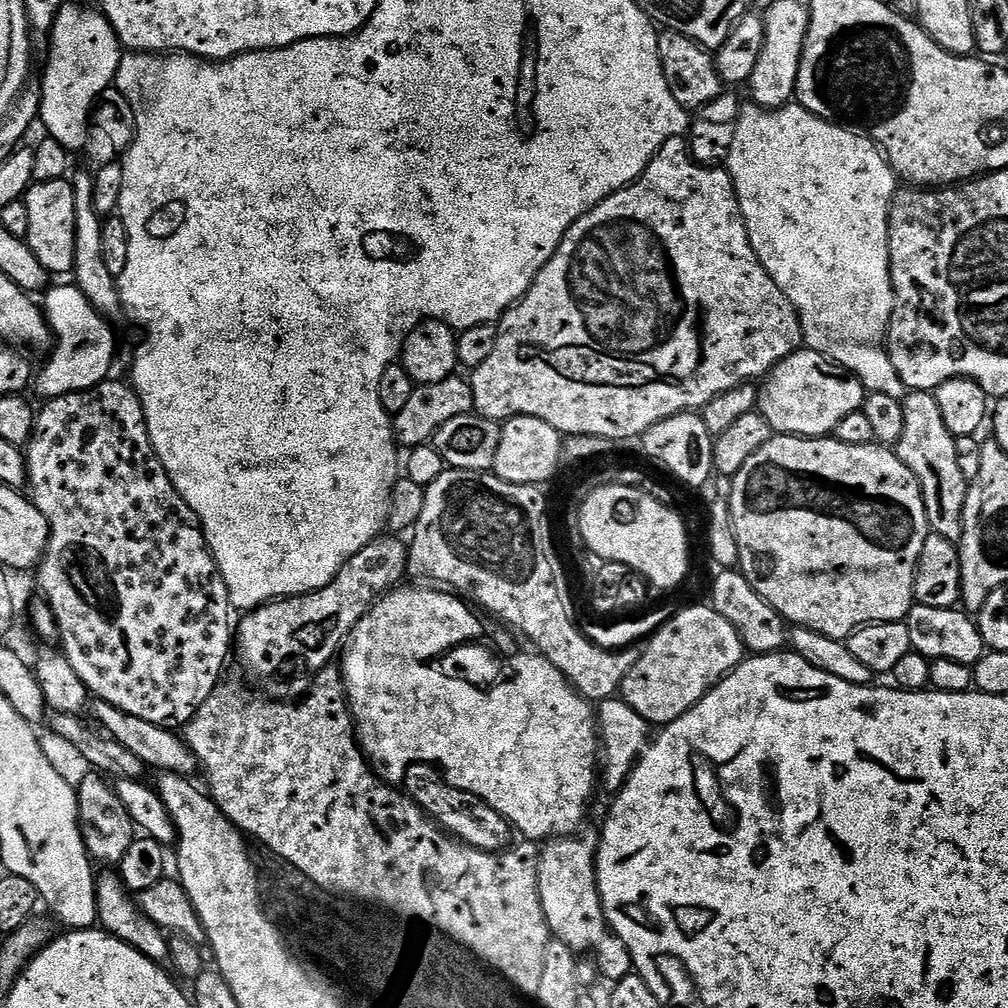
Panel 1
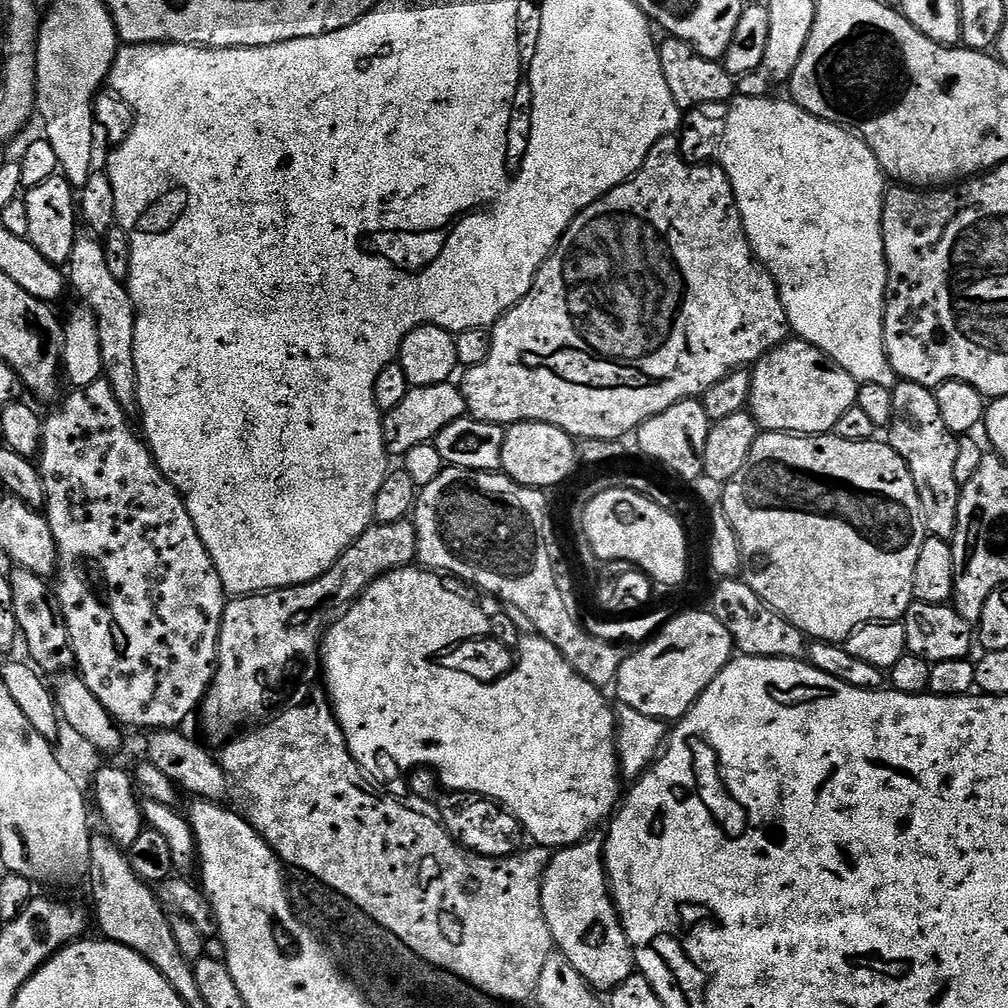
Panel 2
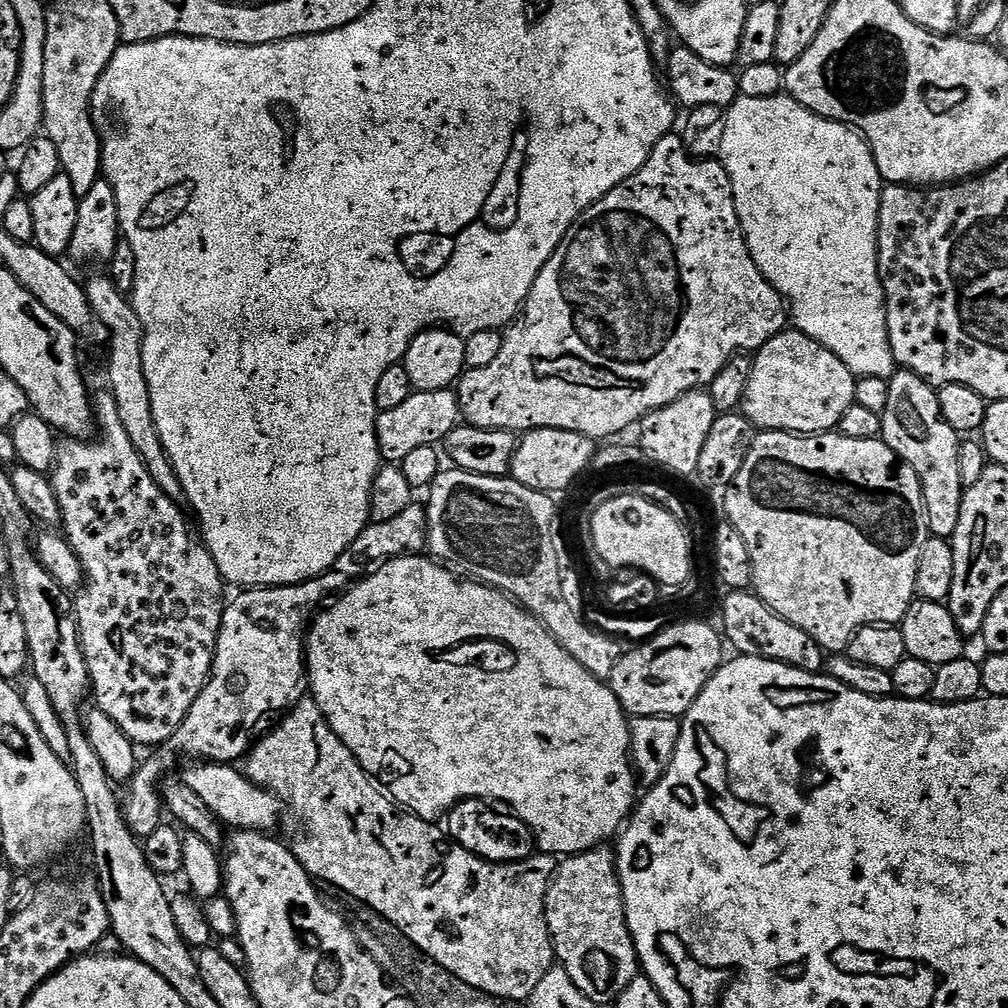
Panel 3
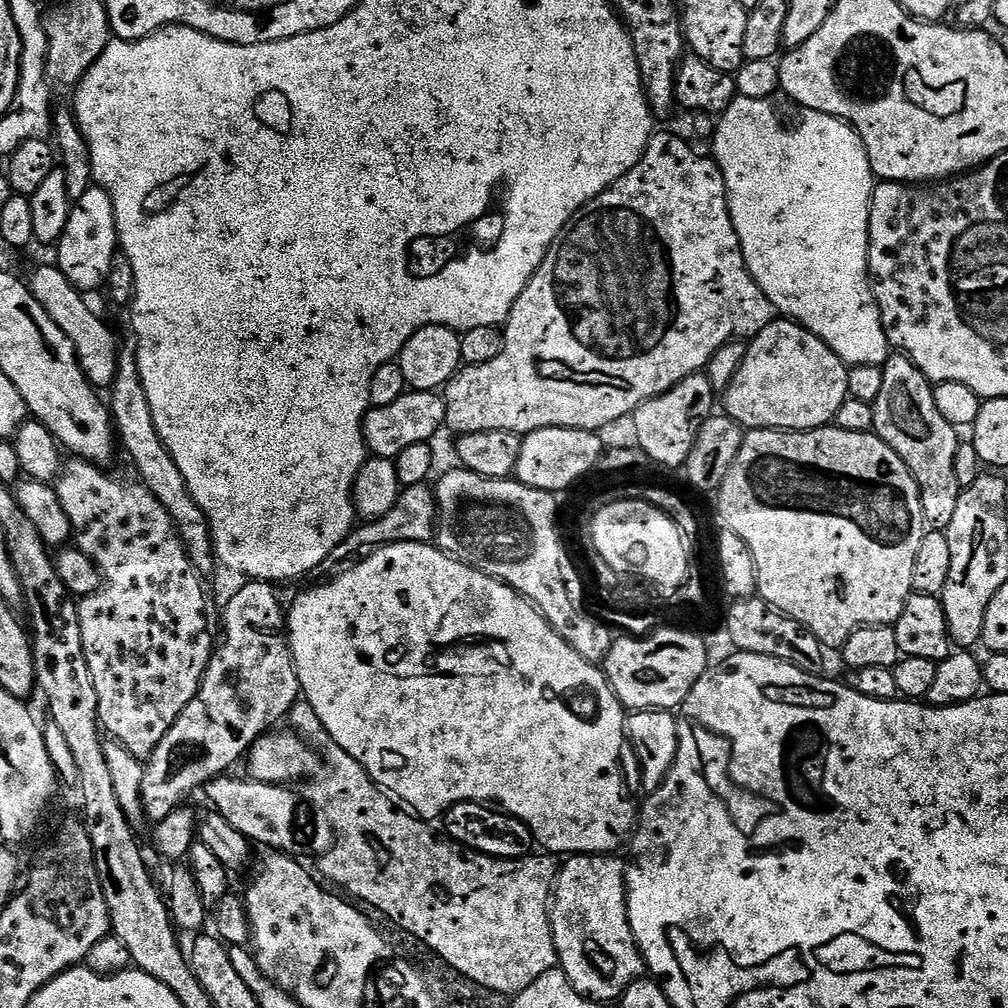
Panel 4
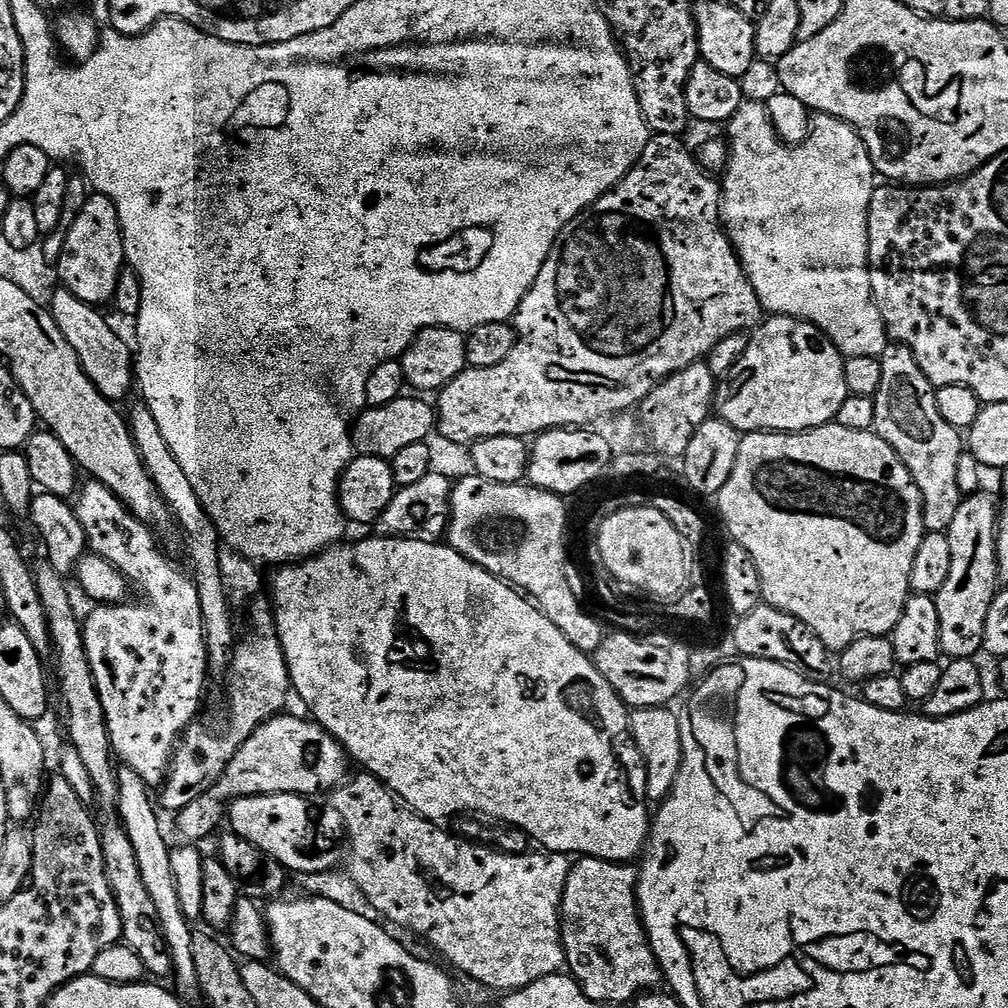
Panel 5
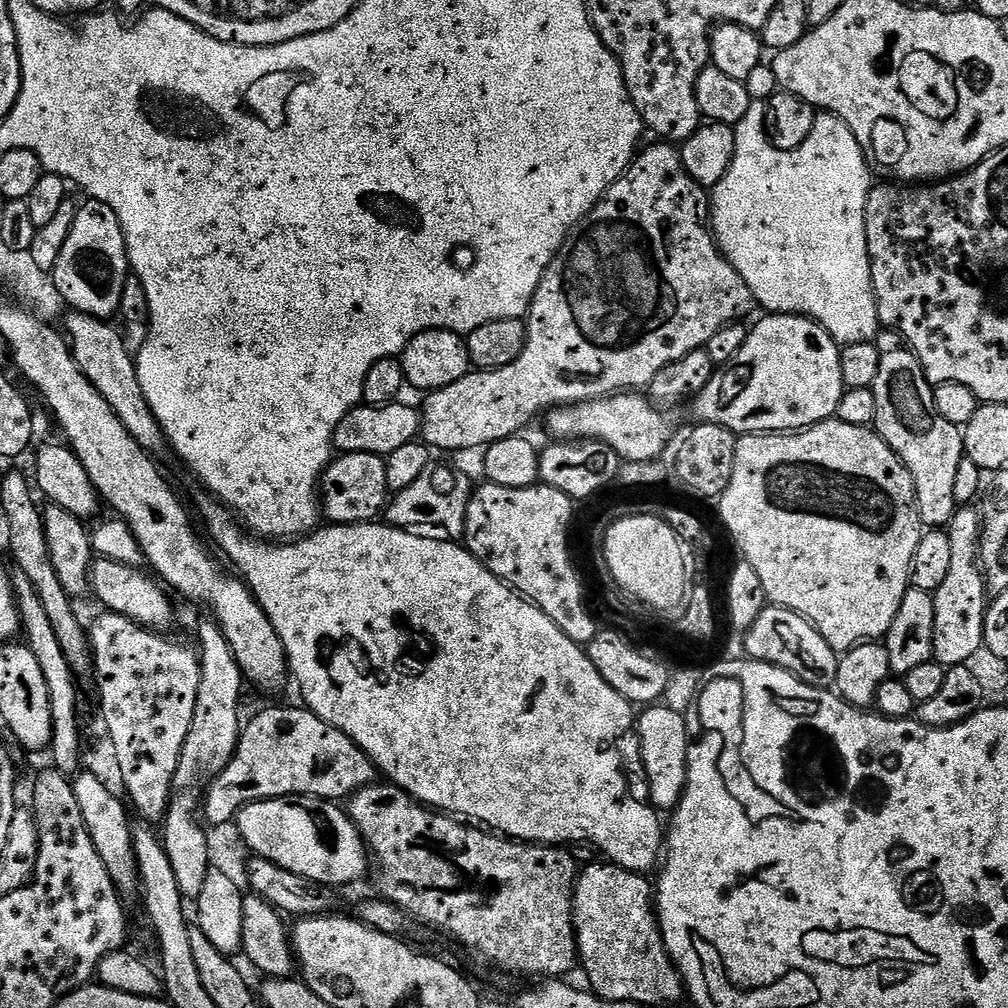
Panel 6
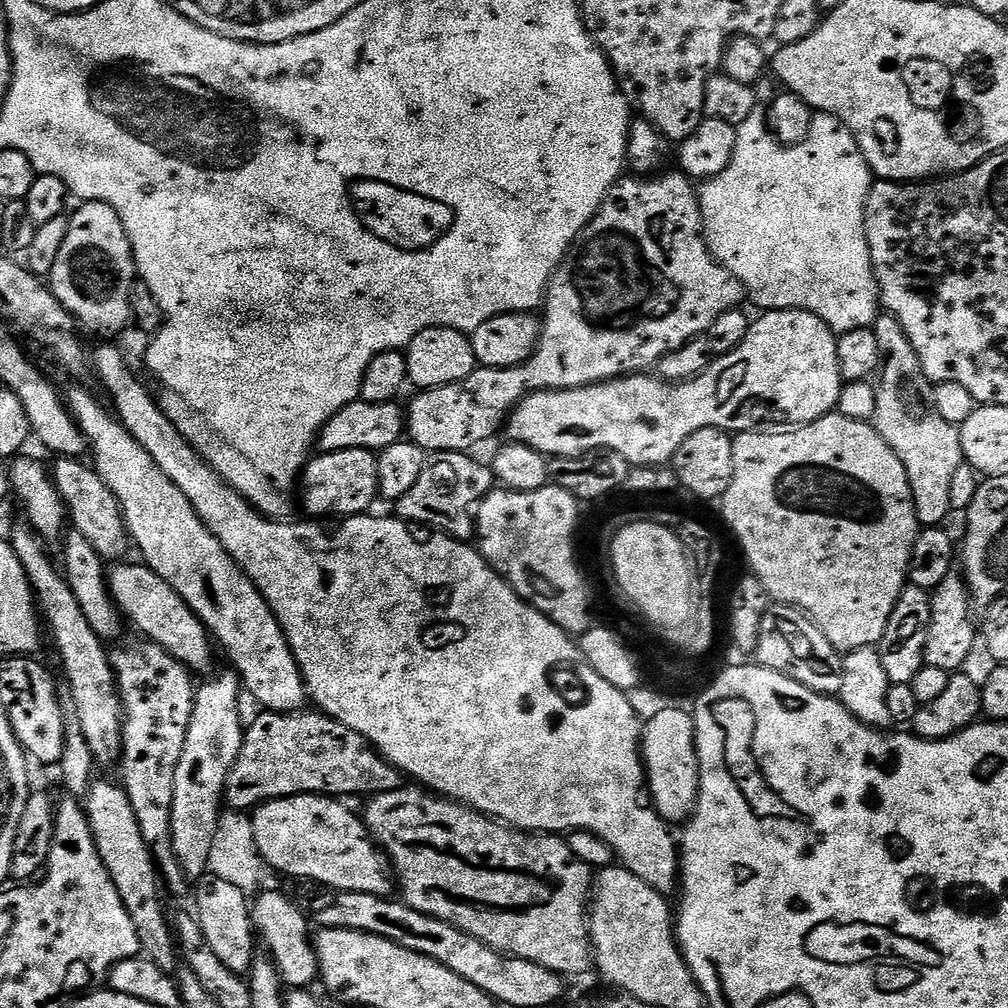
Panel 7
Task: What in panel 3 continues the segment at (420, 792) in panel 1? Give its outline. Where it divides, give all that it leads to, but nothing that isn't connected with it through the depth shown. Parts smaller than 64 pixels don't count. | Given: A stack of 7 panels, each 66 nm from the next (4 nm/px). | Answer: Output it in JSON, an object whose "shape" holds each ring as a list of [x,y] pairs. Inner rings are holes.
{"shape":[[[471,798],[457,801],[455,807],[449,809],[446,816],[446,832],[453,843],[470,850],[484,860],[496,863],[525,860],[535,851],[535,840],[528,826],[515,814],[499,810],[498,812],[487,801],[475,801]]]}

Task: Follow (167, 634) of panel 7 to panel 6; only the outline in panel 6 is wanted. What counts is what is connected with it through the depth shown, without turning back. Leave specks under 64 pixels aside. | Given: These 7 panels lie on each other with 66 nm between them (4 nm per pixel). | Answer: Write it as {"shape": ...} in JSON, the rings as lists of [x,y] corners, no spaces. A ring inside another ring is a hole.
{"shape":[[[97,559],[90,573],[90,588],[109,612],[130,618],[135,624],[151,628],[161,634],[167,633],[168,627],[176,620],[172,609],[172,600],[167,596],[165,585],[155,575],[144,573],[143,567],[134,564],[123,564],[117,560]]]}

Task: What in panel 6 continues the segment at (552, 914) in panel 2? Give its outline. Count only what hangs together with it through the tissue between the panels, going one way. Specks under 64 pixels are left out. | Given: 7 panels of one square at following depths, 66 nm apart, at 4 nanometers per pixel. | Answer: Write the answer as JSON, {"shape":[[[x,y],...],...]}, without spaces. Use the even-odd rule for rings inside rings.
{"shape":[[[603,863],[583,869],[572,894],[578,964],[588,975],[587,987],[601,1000],[634,1002],[637,1006],[678,1003],[686,996],[684,980],[664,945],[649,877]]]}

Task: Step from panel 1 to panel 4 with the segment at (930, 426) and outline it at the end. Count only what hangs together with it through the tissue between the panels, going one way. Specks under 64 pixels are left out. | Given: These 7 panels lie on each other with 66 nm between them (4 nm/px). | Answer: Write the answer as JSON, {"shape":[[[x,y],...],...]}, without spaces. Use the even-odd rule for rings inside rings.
{"shape":[[[892,354],[882,367],[882,394],[878,394],[872,405],[875,435],[885,440],[912,471],[920,487],[925,525],[932,530],[946,530],[950,518],[954,518],[954,510],[958,510],[962,491],[954,472],[954,460],[961,445],[956,440],[957,429],[942,418],[938,402],[934,402],[932,381],[927,380],[912,360],[903,354]]]}

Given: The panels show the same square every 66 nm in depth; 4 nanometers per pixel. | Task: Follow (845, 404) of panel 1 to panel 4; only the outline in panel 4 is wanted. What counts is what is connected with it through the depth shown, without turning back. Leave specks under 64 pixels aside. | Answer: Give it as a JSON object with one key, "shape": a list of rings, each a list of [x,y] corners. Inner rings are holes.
{"shape":[[[773,319],[757,336],[751,337],[748,353],[727,392],[722,396],[722,408],[732,419],[737,420],[745,429],[770,428],[785,432],[810,432],[814,428],[831,425],[836,419],[842,402],[848,399],[848,369],[810,330],[806,330],[795,320]]]}

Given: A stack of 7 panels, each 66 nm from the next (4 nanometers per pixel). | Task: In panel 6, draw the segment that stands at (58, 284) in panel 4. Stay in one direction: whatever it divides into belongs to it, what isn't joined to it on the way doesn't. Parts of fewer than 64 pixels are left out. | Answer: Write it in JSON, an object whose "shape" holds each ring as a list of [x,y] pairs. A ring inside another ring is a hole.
{"shape":[[[75,310],[69,311],[63,317],[63,322],[65,328],[63,331],[70,341],[72,357],[78,362],[82,374],[92,383],[94,390],[98,390],[98,394],[102,394],[102,398],[110,402],[110,410],[118,414],[122,426],[130,430],[133,438],[149,454],[157,454],[156,452],[166,448],[164,431],[160,429],[160,424],[146,402],[146,394],[142,394],[133,353],[131,351],[128,353],[123,338],[111,328],[111,323]]]}

